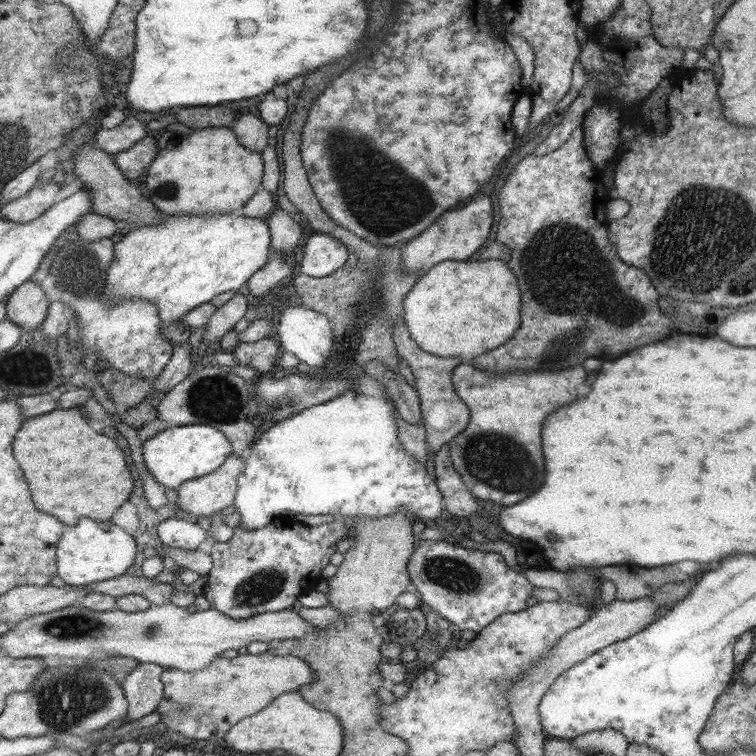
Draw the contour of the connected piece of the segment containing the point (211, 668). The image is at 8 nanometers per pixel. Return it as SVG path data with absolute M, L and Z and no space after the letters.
M228 654L214 659L201 671L165 669L160 680L164 683L164 696L154 711L159 713L161 722L198 741L223 740L236 722L260 712L280 695L310 684L312 668L304 659L292 655Z

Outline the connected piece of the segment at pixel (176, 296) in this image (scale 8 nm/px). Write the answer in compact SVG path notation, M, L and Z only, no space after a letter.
M238 213L214 215L169 215L158 225L138 226L115 244L114 262L106 272L102 297L106 303L140 297L156 303L162 326L180 320L196 306L210 303L212 298L228 290L238 290L268 262L271 254L271 228L267 217L248 217Z

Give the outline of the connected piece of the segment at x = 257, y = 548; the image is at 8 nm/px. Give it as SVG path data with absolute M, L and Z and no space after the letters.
M280 517L256 531L244 531L239 525L234 530L228 542L215 543L211 550L213 567L203 594L211 608L234 620L297 607L297 598L320 583L323 568L336 552L336 543L350 536L342 519L308 527L294 518Z

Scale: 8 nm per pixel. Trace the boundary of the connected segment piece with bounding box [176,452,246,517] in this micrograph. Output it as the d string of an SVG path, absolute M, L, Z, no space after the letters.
M231 453L219 470L183 483L178 488L176 506L180 511L196 517L212 517L235 503L239 490L240 474L243 474L246 460L242 455Z

